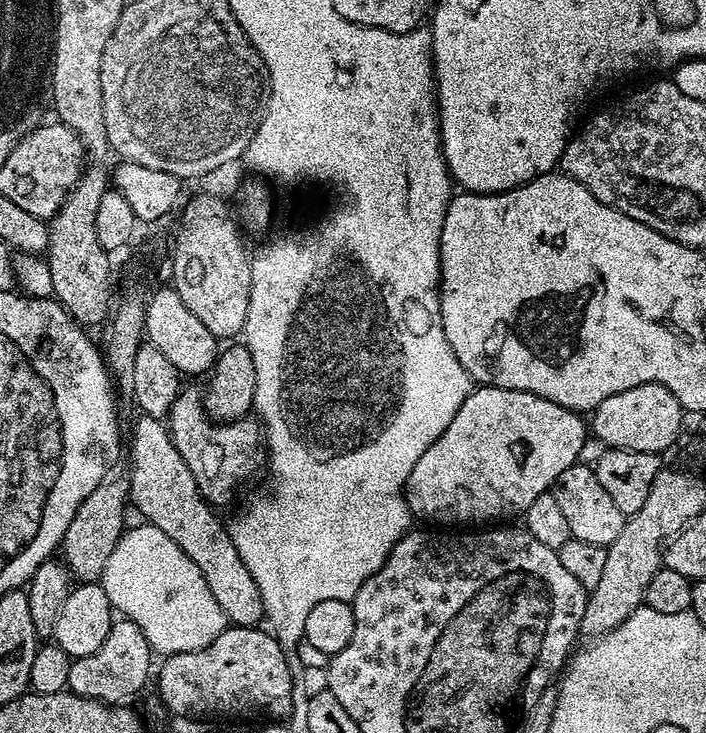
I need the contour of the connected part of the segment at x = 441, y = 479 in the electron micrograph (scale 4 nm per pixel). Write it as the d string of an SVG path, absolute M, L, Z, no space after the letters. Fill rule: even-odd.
M487 386L477 387L468 395L466 402L462 402L462 406L458 406L458 414L454 414L454 418L450 418L450 426L446 426L446 430L442 430L442 434L433 442L430 450L426 450L426 454L422 454L422 458L418 458L418 462L414 462L414 470L410 470L410 478L406 478L404 483L404 500L408 504L408 511L415 519L417 516L420 520L433 520L436 523L433 525L436 526L492 526L497 522L511 521L508 520L511 516L523 517L530 502L534 502L534 498L549 491L556 483L558 474L562 474L562 470L566 470L571 464L580 460L580 451L584 441L589 439L589 436L590 432L586 427L585 417L581 413L572 412L569 408L558 406L558 402L538 398L538 394L530 394L529 392Z

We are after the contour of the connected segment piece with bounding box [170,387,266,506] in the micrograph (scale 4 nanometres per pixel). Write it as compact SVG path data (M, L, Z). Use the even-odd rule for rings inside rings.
M185 387L170 413L172 441L182 454L182 462L190 466L198 490L213 506L228 504L236 496L236 484L244 484L266 464L266 432L259 419L245 418L222 424L209 420L202 407L199 391Z

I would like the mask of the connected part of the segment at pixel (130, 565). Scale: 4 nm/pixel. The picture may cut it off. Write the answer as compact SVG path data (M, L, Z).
M145 522L120 535L110 558L106 558L104 573L98 583L106 590L106 598L113 609L123 619L137 624L146 634L146 642L153 653L160 655L161 652L161 657L202 650L225 630L224 611L218 602L214 602L214 594L210 594L210 586L206 586L206 578L202 578L202 570L198 570L198 566L194 566L194 562L190 562L182 550L178 550L178 542L174 542L174 538L166 538L166 534L162 534L162 530L153 524Z

